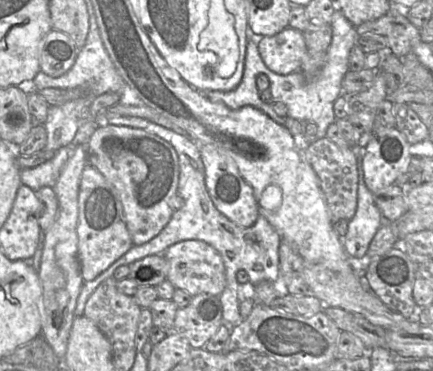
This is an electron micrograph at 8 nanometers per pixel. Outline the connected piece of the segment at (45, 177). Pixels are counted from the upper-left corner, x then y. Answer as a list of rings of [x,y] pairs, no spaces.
[[[69,144],[55,151],[54,156],[48,161],[31,168],[23,168],[20,171],[22,184],[29,186],[34,191],[44,187],[53,187],[60,175],[61,169],[71,156],[75,146]]]

